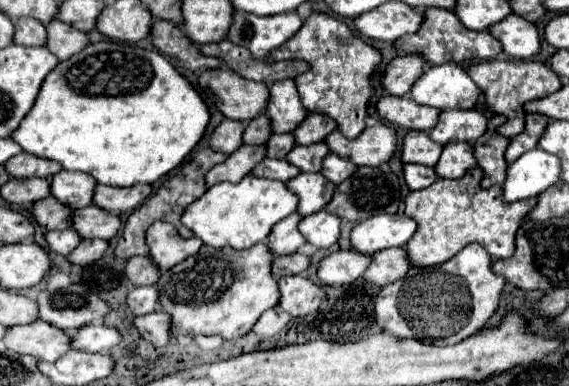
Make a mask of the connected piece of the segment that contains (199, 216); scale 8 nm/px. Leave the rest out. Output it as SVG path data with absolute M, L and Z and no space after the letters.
M246 176L238 184L214 184L208 192L192 202L184 216L182 224L188 226L204 244L214 248L232 246L236 250L264 242L276 222L296 212L296 194L280 180L268 180L258 176Z

